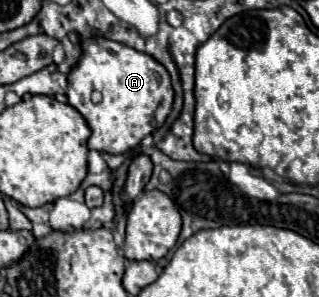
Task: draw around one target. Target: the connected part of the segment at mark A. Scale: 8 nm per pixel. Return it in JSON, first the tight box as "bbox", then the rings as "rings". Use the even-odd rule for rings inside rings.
{"bbox":[66,37,174,155],"rings":[[[90,37],[90,39],[82,41],[82,57],[68,73],[66,95],[68,95],[68,103],[82,113],[82,117],[86,119],[86,123],[92,129],[92,135],[88,139],[88,147],[102,151],[102,153],[114,153],[114,155],[138,147],[144,135],[150,135],[156,127],[160,127],[164,123],[164,119],[168,117],[168,113],[172,109],[172,99],[174,99],[170,75],[164,69],[164,65],[160,65],[148,53],[136,51],[132,47],[126,47],[126,45],[112,41],[112,39],[106,39],[106,37]],[[94,91],[102,93],[100,103],[92,103],[90,95]]]}

